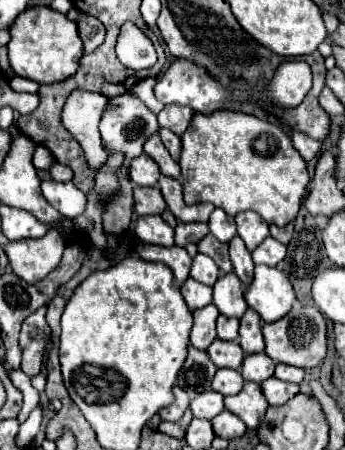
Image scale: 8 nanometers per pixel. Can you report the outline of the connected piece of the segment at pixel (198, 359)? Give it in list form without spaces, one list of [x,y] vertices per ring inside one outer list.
[[[188,346],[188,358],[178,372],[178,386],[188,392],[206,392],[210,390],[216,370],[218,368],[208,358],[208,352]]]

